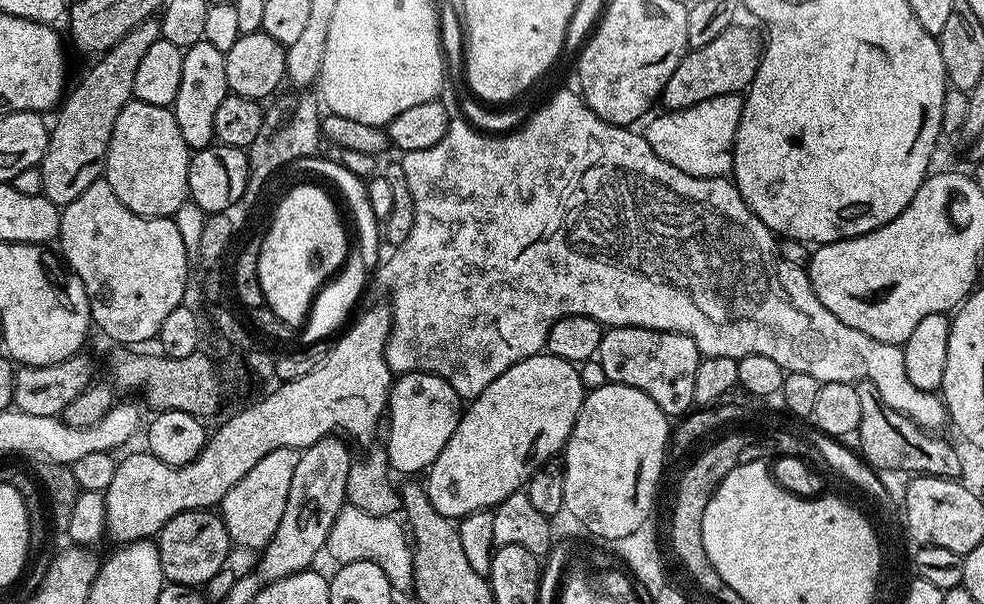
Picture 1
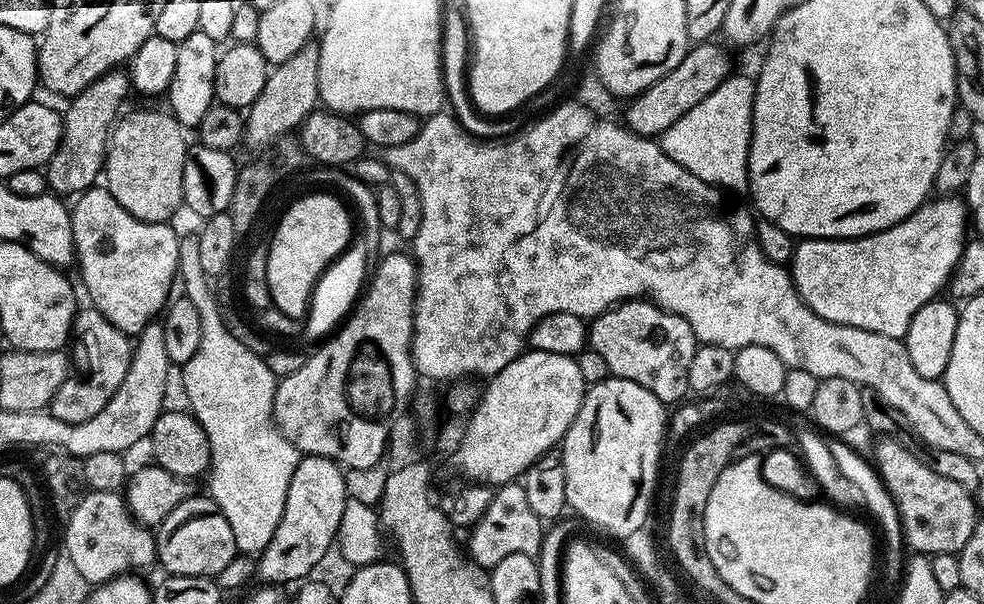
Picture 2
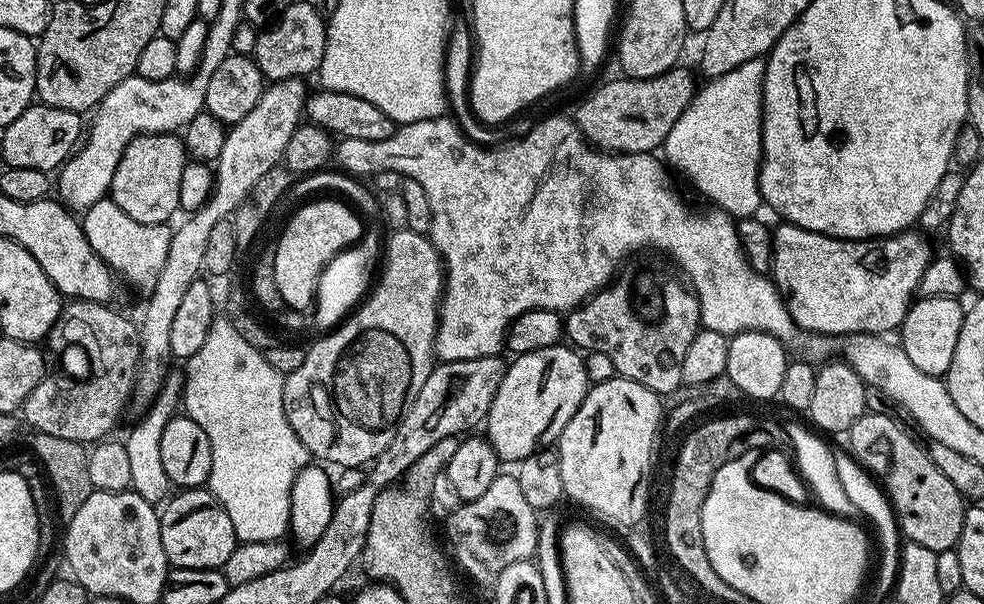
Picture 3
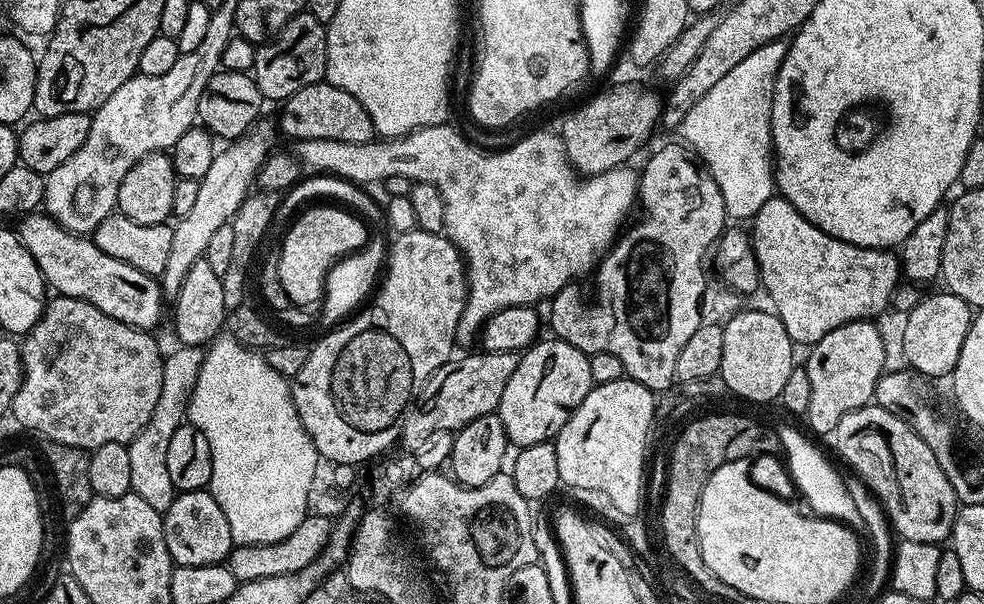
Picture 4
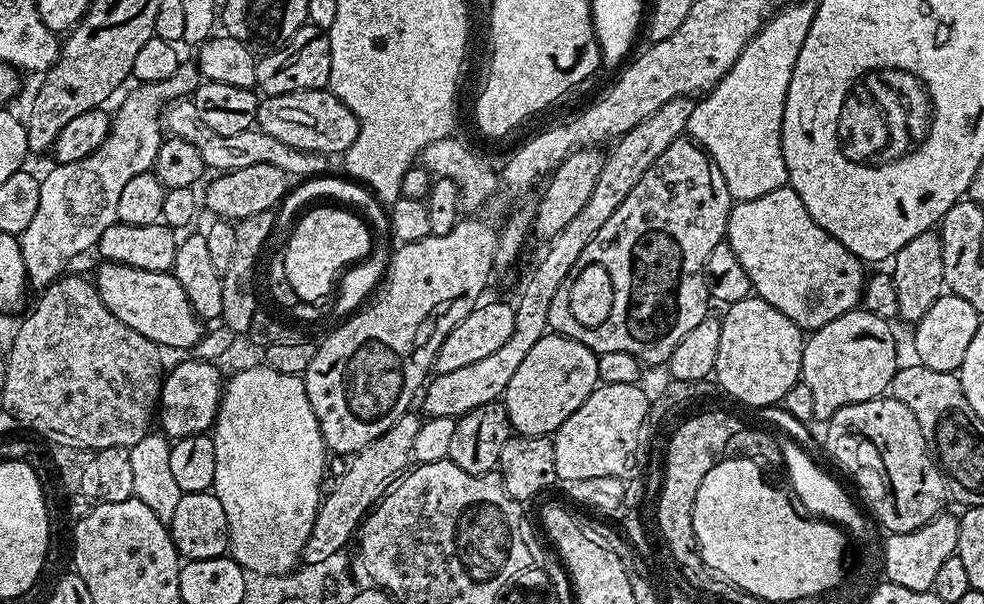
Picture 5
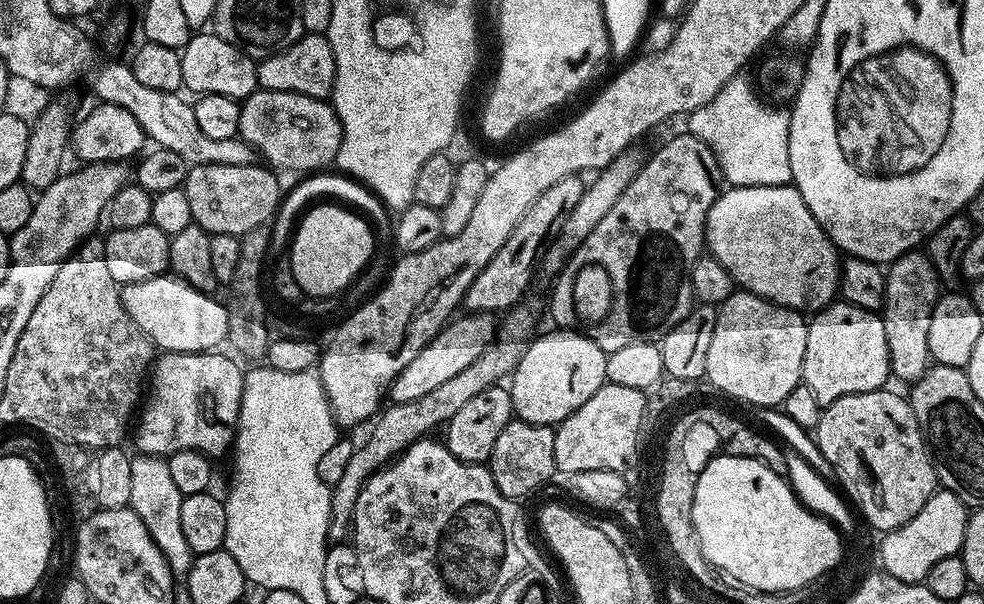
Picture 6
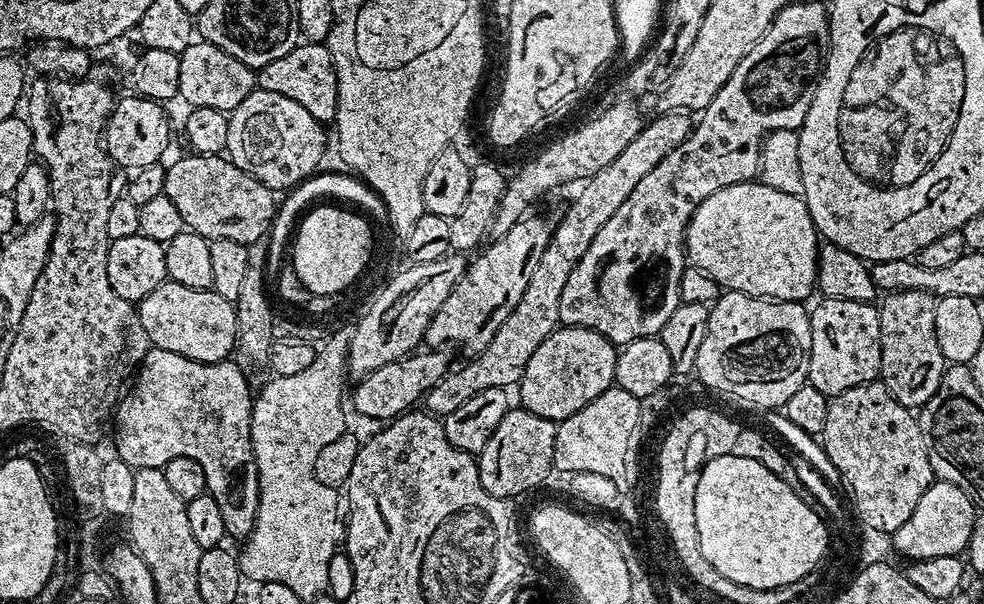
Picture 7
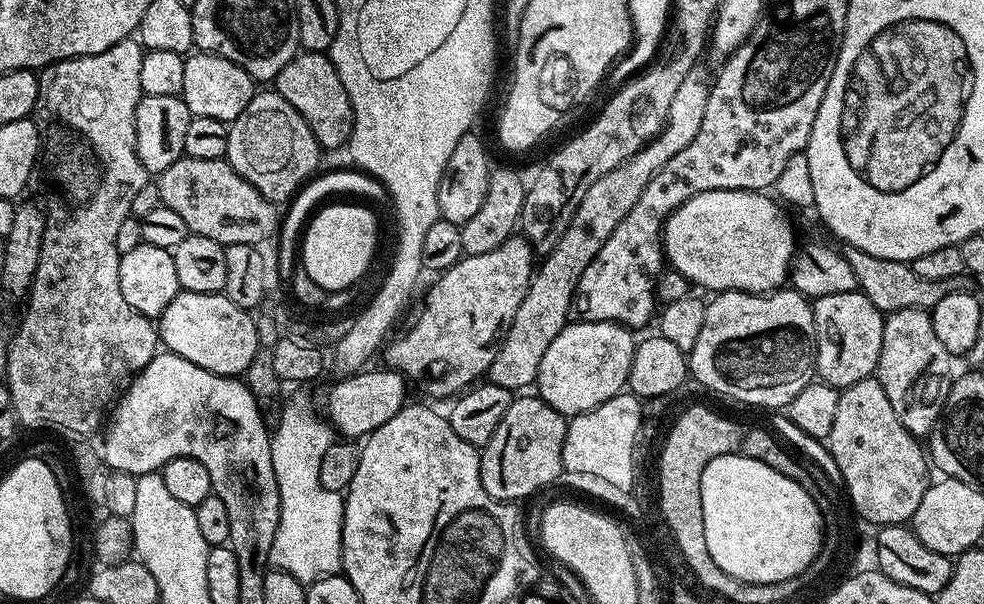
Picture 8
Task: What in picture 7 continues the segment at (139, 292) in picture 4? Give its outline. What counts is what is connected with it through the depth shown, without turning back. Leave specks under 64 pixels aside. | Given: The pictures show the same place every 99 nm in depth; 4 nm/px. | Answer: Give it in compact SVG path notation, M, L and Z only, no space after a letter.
M165 282L139 301L138 311L149 341L157 348L200 363L227 361L236 351L239 330L236 305L217 292Z

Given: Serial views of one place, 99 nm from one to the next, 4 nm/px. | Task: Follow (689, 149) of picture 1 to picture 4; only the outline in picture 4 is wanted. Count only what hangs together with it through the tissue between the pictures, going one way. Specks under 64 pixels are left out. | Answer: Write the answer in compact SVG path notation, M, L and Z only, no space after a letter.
M787 39L766 42L766 46L758 46L758 50L754 50L754 54L742 58L742 62L738 62L738 66L734 66L734 70L730 70L730 74L724 75L691 108L690 114L686 114L686 118L678 129L679 135L684 135L683 143L703 161L706 170L714 178L714 182L718 182L718 190L722 190L724 208L728 211L729 217L736 222L751 221L752 217L758 214L758 210L762 210L762 206L766 206L766 202L771 200L774 195L772 99L778 70L786 58L788 46Z

